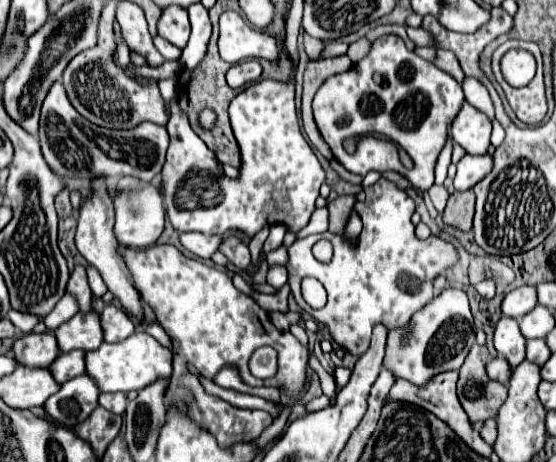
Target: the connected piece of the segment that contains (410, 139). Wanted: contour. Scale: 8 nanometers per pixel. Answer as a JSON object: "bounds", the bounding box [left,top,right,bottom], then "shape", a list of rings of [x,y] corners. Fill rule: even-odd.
{"bounds":[312,35,465,189],"shape":[[[383,35],[373,45],[365,59],[355,63],[349,71],[331,76],[317,91],[312,108],[315,111],[317,127],[323,139],[329,143],[331,151],[343,147],[343,141],[349,137],[367,137],[381,135],[397,143],[413,159],[415,167],[407,171],[407,179],[415,189],[429,189],[435,181],[435,163],[447,141],[447,125],[459,113],[461,103],[465,101],[461,85],[445,71],[437,69],[433,63],[421,59],[405,47],[397,35]]]}

